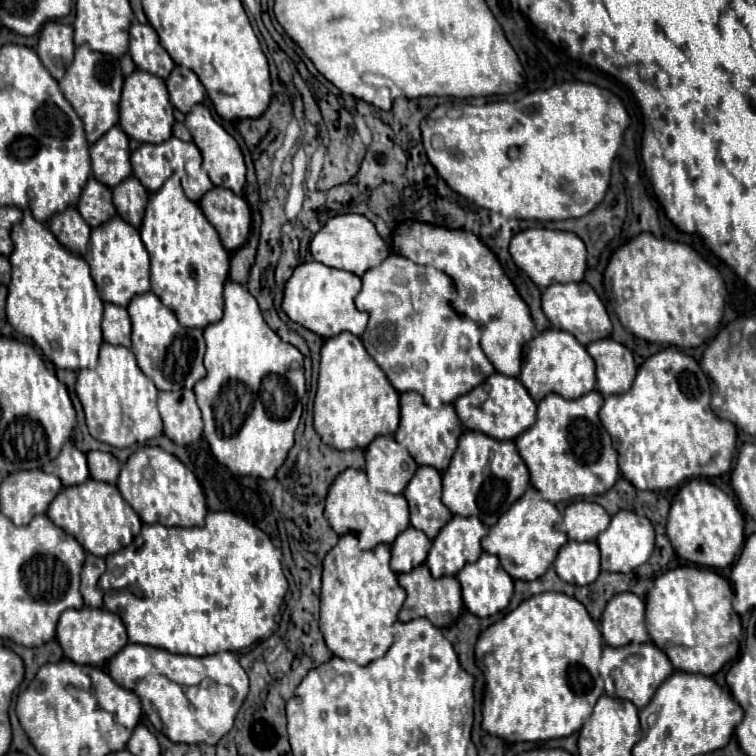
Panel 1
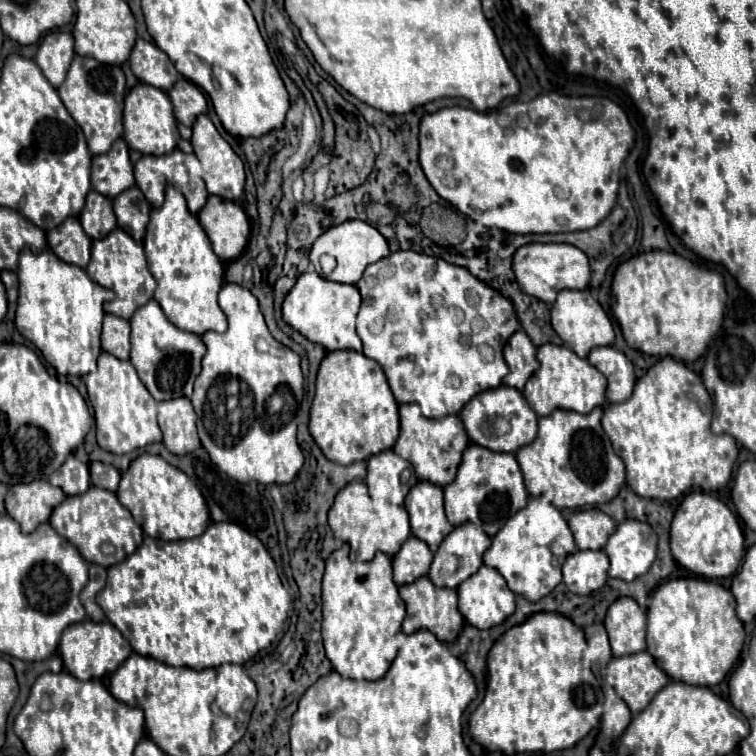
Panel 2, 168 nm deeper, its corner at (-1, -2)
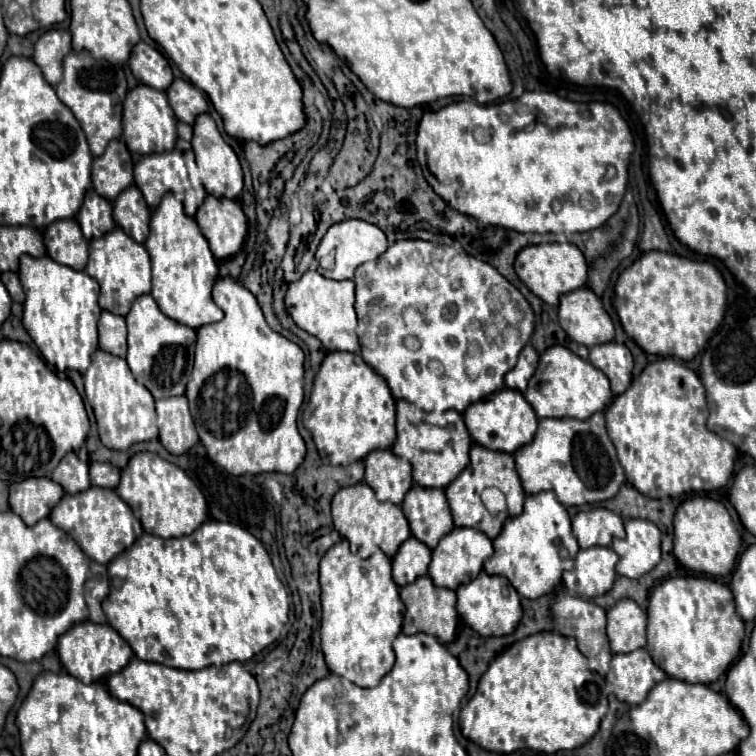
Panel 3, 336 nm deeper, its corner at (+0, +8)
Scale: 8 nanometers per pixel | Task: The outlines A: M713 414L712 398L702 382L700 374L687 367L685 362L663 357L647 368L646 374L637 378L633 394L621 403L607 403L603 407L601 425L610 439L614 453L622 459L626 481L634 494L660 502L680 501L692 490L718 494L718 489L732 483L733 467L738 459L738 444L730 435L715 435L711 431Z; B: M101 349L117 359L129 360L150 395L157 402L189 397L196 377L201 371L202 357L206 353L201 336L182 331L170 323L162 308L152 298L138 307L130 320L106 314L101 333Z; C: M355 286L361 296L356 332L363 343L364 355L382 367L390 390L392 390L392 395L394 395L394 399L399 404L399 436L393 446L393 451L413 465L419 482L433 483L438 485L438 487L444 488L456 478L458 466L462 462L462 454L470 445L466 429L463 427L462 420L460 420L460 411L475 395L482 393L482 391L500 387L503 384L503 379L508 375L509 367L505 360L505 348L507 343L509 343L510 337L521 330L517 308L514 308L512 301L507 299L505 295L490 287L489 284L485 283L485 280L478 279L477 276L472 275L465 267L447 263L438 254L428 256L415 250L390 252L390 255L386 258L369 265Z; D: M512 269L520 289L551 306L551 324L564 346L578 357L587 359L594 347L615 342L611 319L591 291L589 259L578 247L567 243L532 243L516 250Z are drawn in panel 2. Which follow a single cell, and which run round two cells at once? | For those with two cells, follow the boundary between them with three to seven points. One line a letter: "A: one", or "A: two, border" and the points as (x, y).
A: one
B: two, border (129, 320), (129, 340), (129, 359)
C: two, border (398, 403), (413, 402), (430, 418), (439, 418), (447, 414), (458, 416)
D: two, border (588, 288), (565, 288), (555, 297), (551, 305)

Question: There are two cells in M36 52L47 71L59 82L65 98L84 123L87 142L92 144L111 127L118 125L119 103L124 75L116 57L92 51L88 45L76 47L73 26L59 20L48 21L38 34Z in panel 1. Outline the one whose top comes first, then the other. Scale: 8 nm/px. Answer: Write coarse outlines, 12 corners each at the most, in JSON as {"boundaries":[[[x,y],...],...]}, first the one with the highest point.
{"boundaries":[[[48,21],[36,52],[60,80],[74,59],[73,26]],[[75,48],[65,98],[92,144],[118,125],[116,57]]]}

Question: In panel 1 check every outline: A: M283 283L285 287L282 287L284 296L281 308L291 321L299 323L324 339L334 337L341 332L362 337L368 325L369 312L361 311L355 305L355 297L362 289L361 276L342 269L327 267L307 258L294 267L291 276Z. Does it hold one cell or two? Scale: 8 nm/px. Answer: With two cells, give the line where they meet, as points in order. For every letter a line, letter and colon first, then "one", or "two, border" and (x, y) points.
A: one

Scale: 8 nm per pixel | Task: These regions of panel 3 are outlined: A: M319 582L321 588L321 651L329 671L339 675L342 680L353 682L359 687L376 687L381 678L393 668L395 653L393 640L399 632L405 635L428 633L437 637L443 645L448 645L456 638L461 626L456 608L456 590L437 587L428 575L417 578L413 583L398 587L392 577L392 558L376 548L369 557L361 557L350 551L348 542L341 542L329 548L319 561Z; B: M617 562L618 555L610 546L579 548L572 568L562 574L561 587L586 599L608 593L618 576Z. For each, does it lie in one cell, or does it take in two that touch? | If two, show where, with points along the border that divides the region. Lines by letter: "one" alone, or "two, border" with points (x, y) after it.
A: two, border (400, 588), (399, 596), (404, 605), (401, 619), (402, 631)
B: one

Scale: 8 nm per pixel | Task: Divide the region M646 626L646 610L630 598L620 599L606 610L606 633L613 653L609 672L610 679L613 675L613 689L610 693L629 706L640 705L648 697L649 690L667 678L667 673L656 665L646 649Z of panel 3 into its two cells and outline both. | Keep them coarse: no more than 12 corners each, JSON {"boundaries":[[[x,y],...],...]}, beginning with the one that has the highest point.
{"boundaries":[[[630,598],[606,610],[612,653],[646,648],[646,610]],[[646,648],[613,654],[610,693],[629,706],[667,678]]]}

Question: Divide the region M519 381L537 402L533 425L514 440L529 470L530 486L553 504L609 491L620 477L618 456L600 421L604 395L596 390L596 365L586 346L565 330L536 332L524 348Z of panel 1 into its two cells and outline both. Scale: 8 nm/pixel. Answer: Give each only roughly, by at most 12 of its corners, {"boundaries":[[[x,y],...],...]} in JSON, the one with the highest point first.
{"boundaries":[[[561,329],[536,332],[519,381],[537,403],[548,393],[596,390],[586,346]],[[548,393],[514,440],[530,486],[557,504],[620,477],[604,395]]]}

